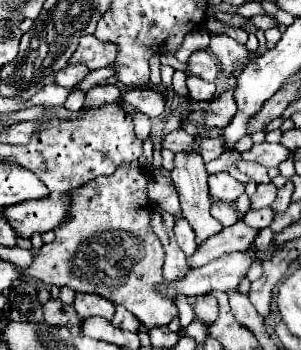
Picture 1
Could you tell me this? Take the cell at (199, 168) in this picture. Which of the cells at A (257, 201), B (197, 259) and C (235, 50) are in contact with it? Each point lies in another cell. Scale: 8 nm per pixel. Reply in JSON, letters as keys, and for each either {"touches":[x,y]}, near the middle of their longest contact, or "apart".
{"A":"apart","B":{"touches":[209,236]},"C":"apart"}

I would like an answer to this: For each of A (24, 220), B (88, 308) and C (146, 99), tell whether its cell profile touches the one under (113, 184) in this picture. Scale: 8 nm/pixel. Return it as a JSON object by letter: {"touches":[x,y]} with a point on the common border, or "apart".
{"A":{"touches":[67,211]},"B":{"touches":[98,296]},"C":"apart"}

